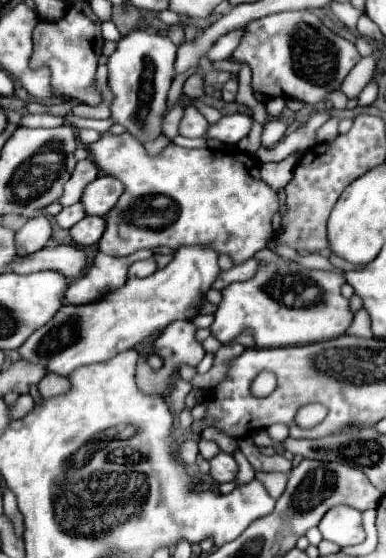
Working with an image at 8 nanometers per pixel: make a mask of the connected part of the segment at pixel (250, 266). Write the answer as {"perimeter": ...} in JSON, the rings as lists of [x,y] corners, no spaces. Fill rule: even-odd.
{"perimeter":[[[248,259],[246,263],[242,265],[234,265],[230,271],[224,271],[218,275],[216,283],[214,283],[214,289],[224,289],[228,287],[230,283],[238,283],[238,281],[246,281],[250,277],[254,277],[258,273],[258,267],[262,267],[264,263],[260,259]]]}

